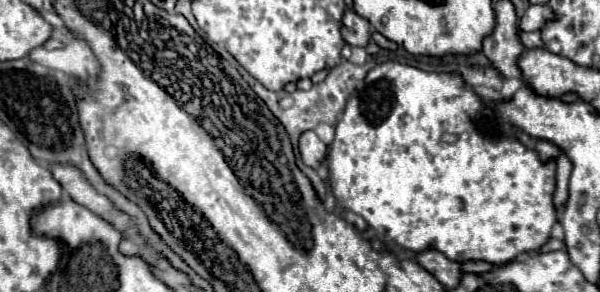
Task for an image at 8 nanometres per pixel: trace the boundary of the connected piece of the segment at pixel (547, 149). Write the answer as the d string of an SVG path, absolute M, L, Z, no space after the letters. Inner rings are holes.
M536 141L536 153L540 155L542 161L550 161L560 155L560 149L550 141Z

